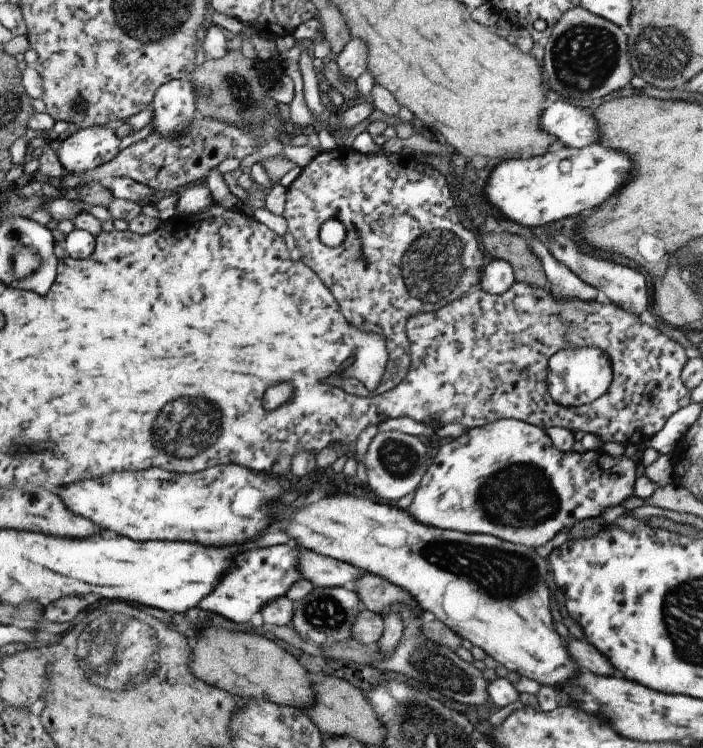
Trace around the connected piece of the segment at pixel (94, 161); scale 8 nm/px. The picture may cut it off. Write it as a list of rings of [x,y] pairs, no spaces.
[[[100,125],[77,129],[71,135],[63,137],[55,153],[63,168],[72,174],[80,174],[110,162],[120,152],[118,148],[120,148],[120,139],[115,131]]]

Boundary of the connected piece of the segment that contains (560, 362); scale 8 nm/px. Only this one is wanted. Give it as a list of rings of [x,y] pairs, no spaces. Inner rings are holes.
[[[598,347],[563,348],[548,360],[546,386],[554,402],[565,407],[579,407],[601,397],[613,381],[613,366],[607,352]]]

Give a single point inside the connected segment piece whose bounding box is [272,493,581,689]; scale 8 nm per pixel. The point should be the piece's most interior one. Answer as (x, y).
(495, 593)

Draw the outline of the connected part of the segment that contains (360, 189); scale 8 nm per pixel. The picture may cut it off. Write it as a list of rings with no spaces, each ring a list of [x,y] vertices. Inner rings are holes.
[[[339,147],[329,152],[318,153],[312,158],[312,160],[304,166],[294,182],[287,187],[286,198],[285,209],[282,215],[288,222],[288,232],[295,238],[296,248],[298,248],[302,254],[301,261],[305,265],[308,265],[319,276],[326,288],[330,289],[331,294],[334,295],[334,298],[338,301],[344,318],[346,318],[354,328],[365,333],[380,335],[385,340],[387,356],[389,357],[389,362],[392,362],[392,364],[386,362],[386,372],[384,372],[384,376],[382,376],[382,380],[380,380],[380,384],[378,384],[378,388],[376,388],[374,392],[376,392],[376,394],[382,394],[382,392],[386,392],[386,390],[398,386],[398,384],[402,382],[402,378],[406,378],[408,368],[411,366],[411,344],[407,339],[405,331],[406,321],[411,316],[420,312],[435,311],[456,299],[462,299],[464,295],[470,292],[472,286],[479,284],[481,274],[483,273],[483,248],[479,246],[478,241],[476,241],[475,231],[467,230],[456,214],[456,202],[454,202],[453,194],[450,192],[448,178],[438,169],[434,168],[434,166],[430,166],[430,164],[426,163],[419,163],[415,158],[406,157],[400,153],[388,154],[378,152],[376,154],[362,154],[361,152],[355,151],[352,147]],[[329,218],[340,220],[346,227],[346,240],[336,248],[326,246],[319,239],[320,225]]]

